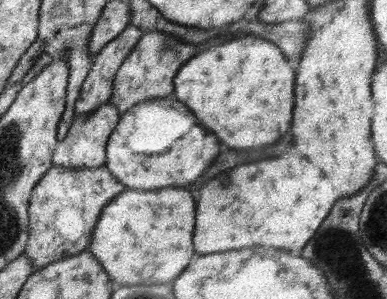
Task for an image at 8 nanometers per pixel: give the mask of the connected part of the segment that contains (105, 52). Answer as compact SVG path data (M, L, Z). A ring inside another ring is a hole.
M131 23L95 56L77 103L76 117L98 109L113 97L118 70L144 34L141 27Z

